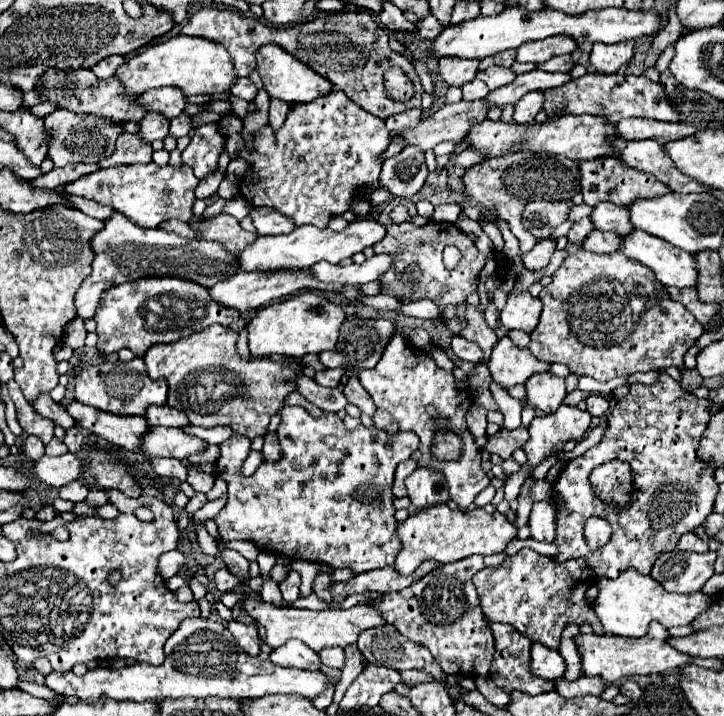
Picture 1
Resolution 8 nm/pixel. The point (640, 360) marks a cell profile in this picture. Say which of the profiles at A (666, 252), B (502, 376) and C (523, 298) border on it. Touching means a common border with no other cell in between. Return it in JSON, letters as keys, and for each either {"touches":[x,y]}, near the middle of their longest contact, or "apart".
{"A":{"touches":[645,266]},"B":{"touches":[536,356]},"C":{"touches":[540,314]}}

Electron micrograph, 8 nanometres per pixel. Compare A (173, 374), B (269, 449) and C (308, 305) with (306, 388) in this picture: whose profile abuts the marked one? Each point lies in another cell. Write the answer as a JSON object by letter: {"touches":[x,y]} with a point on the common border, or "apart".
{"A":{"touches":[296,380]},"B":"apart","C":"apart"}

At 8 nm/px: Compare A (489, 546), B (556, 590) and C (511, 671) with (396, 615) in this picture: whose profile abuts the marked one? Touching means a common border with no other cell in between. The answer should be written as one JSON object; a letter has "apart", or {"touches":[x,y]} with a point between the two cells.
{"A":{"touches":[472,555]},"B":{"touches":[476,589]},"C":{"touches":[494,647]}}

